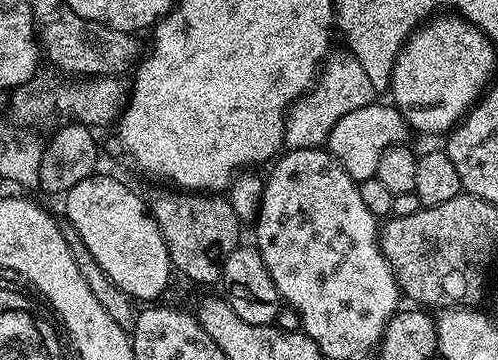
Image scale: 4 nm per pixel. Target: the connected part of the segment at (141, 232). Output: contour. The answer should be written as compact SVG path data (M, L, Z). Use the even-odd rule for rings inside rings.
M86 177L81 179L73 188L66 190L67 197L67 217L66 220L81 235L85 247L89 247L89 255L101 263L101 271L121 287L128 297L139 303L155 303L167 289L167 284L173 278L173 266L171 256L165 247L165 239L157 227L155 218L151 216L151 211L146 200L142 201L129 186L123 181L118 181L115 177Z

